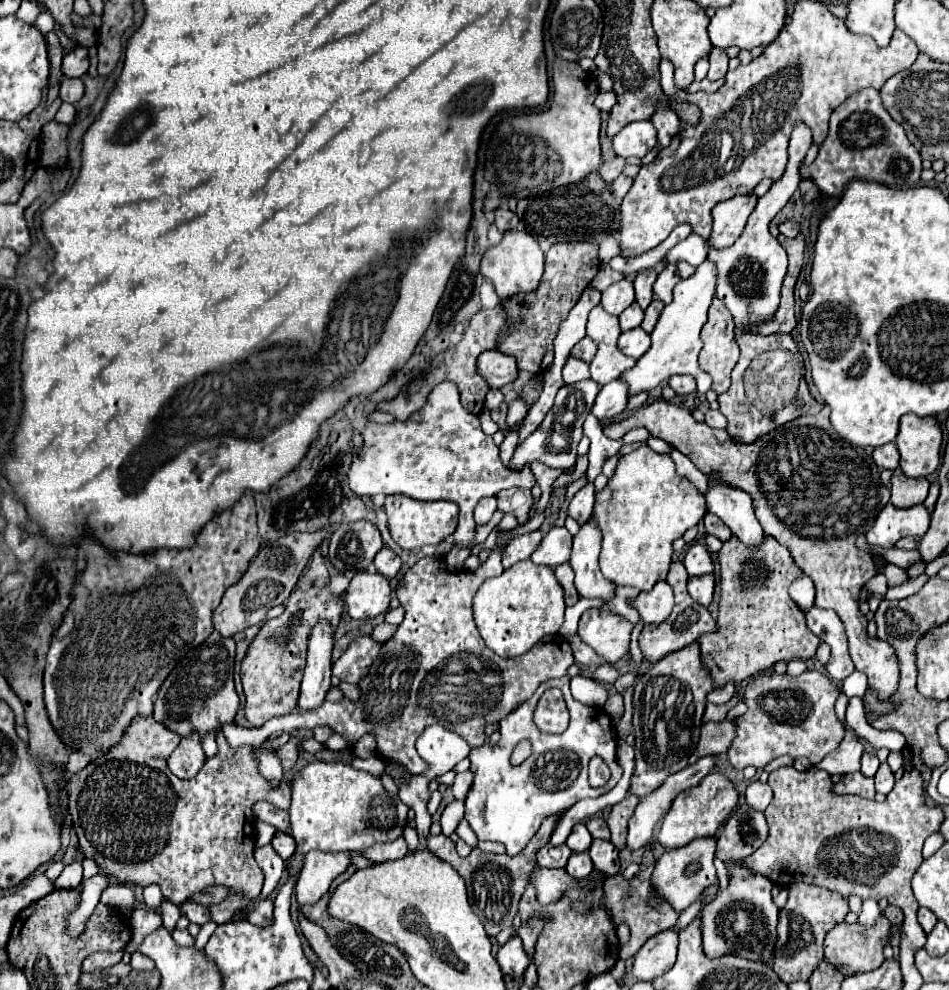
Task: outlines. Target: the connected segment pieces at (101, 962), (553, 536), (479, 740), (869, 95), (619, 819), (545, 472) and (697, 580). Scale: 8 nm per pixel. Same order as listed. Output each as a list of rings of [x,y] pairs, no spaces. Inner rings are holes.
[[[98,951],[98,953],[92,953],[84,959],[84,965],[82,965],[82,971],[84,973],[96,973],[96,971],[104,971],[104,969],[110,969],[114,967],[116,963],[120,963],[124,951],[116,951],[116,953],[110,953],[110,951]]]
[[[552,527],[538,549],[532,553],[530,561],[536,565],[548,565],[548,567],[558,567],[570,559],[572,551],[572,535],[564,527]]]
[[[490,551],[488,561],[476,571],[450,571],[444,559],[422,557],[406,571],[396,587],[406,615],[396,633],[382,645],[382,655],[372,661],[368,673],[358,683],[360,701],[354,703],[344,697],[338,703],[322,703],[306,713],[294,709],[288,715],[270,719],[260,728],[243,728],[235,723],[224,725],[222,731],[229,746],[255,746],[272,735],[292,729],[328,725],[350,745],[362,735],[372,733],[376,737],[376,751],[384,761],[398,763],[408,773],[418,775],[426,769],[426,763],[418,757],[414,743],[428,725],[438,723],[448,727],[464,737],[470,747],[484,745],[484,727],[488,723],[504,719],[522,705],[522,701],[530,699],[540,683],[566,675],[568,667],[574,663],[570,643],[562,635],[538,641],[530,653],[514,659],[498,657],[486,649],[474,625],[472,597],[482,581],[504,571],[500,559],[500,551]]]
[[[862,89],[854,95],[848,97],[846,103],[842,103],[838,109],[834,109],[832,117],[830,117],[830,131],[828,137],[824,139],[824,143],[820,145],[820,153],[814,159],[814,163],[804,165],[800,163],[800,177],[802,179],[812,179],[818,189],[822,193],[826,193],[828,197],[840,197],[844,187],[852,181],[852,179],[866,179],[866,181],[876,181],[894,189],[908,189],[914,187],[920,181],[920,171],[922,171],[922,159],[918,157],[918,151],[914,149],[914,145],[910,145],[910,141],[906,141],[906,133],[902,129],[902,125],[898,125],[890,113],[886,113],[886,109],[882,109],[880,97],[876,89]]]
[[[628,793],[624,801],[616,803],[610,811],[610,817],[608,817],[608,827],[612,831],[612,843],[616,845],[618,851],[626,849],[626,835],[628,835],[628,819],[630,819],[630,813],[634,813],[634,805],[638,805],[638,796]]]
[[[532,465],[532,471],[536,473],[538,485],[540,485],[540,489],[542,489],[542,499],[538,501],[536,506],[536,511],[541,512],[544,511],[549,502],[550,487],[552,487],[554,479],[556,479],[560,473],[564,473],[564,471],[560,471],[560,469],[550,469],[550,467],[546,467],[546,465]]]
[[[702,575],[702,577],[690,577],[688,579],[688,593],[694,601],[708,607],[714,599],[714,575]]]

